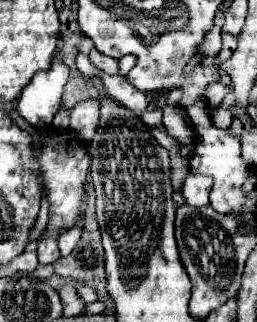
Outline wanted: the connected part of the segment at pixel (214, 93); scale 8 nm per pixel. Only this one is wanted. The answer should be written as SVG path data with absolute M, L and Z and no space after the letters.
M223 83L209 85L209 89L207 89L207 101L209 101L209 105L219 107L219 103L225 97L225 93L229 93L229 91L231 91L231 85L223 85Z

